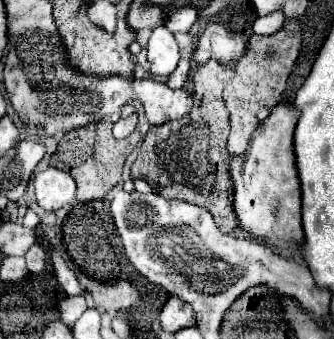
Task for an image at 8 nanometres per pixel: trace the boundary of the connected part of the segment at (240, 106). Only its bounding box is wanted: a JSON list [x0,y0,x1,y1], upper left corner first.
[223,19,301,157]

